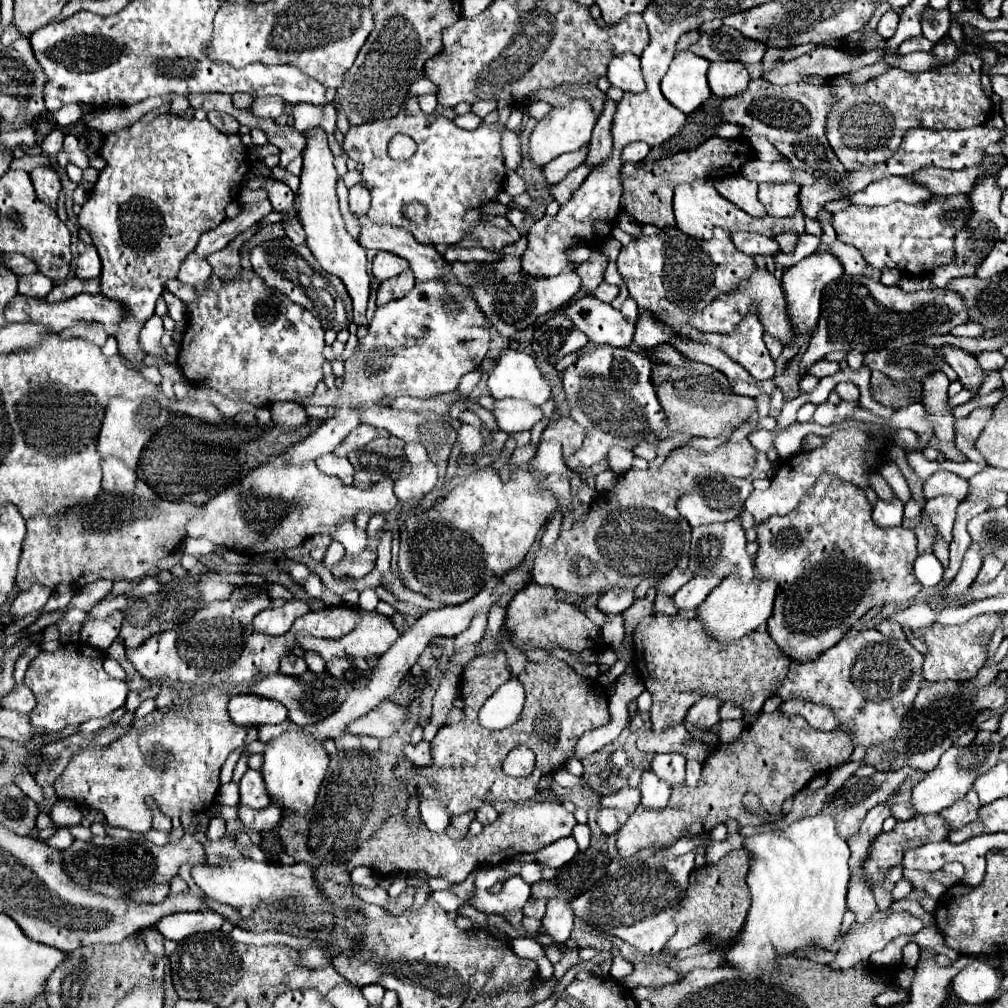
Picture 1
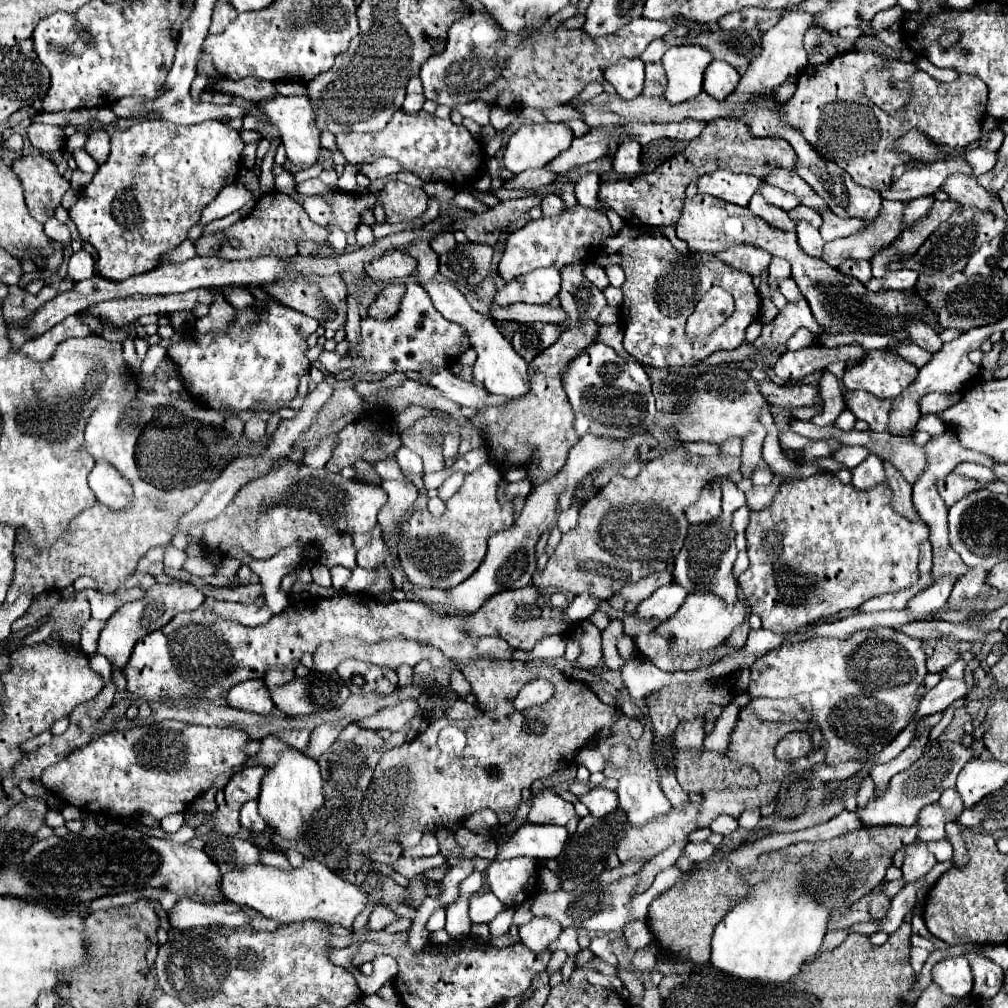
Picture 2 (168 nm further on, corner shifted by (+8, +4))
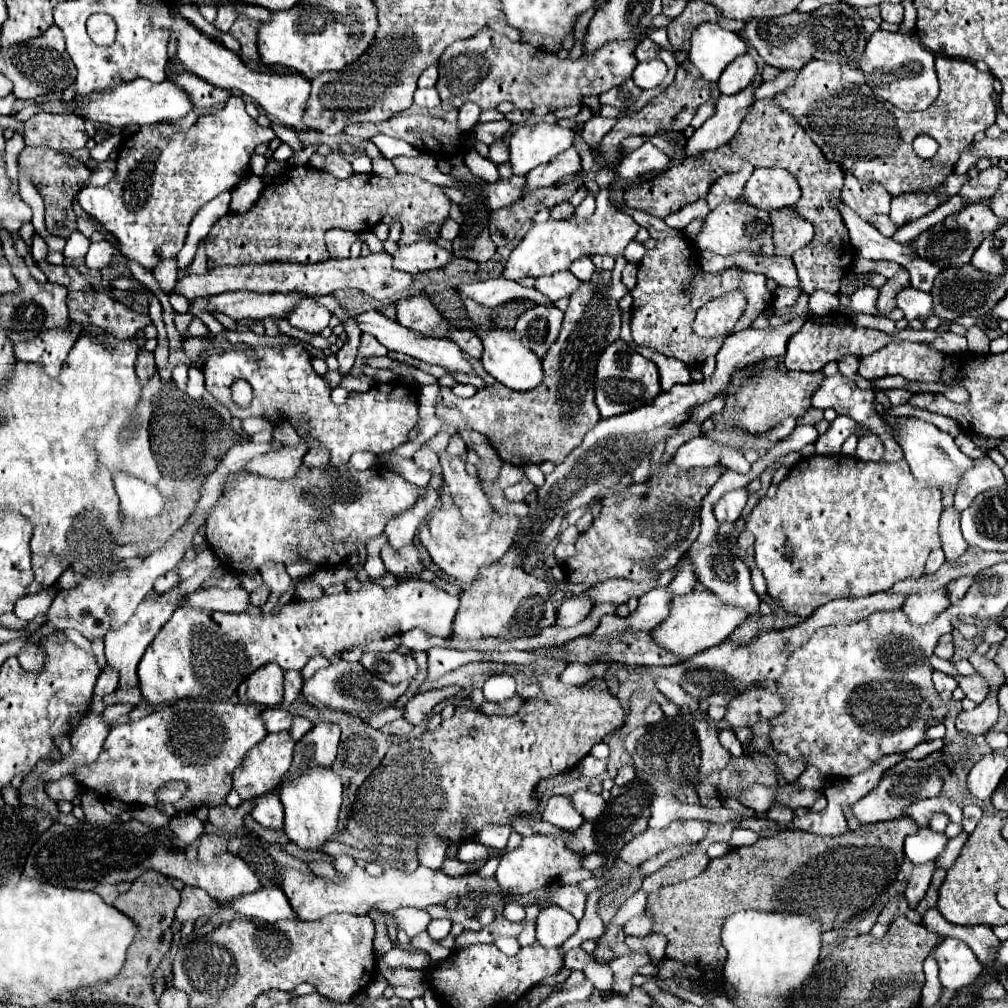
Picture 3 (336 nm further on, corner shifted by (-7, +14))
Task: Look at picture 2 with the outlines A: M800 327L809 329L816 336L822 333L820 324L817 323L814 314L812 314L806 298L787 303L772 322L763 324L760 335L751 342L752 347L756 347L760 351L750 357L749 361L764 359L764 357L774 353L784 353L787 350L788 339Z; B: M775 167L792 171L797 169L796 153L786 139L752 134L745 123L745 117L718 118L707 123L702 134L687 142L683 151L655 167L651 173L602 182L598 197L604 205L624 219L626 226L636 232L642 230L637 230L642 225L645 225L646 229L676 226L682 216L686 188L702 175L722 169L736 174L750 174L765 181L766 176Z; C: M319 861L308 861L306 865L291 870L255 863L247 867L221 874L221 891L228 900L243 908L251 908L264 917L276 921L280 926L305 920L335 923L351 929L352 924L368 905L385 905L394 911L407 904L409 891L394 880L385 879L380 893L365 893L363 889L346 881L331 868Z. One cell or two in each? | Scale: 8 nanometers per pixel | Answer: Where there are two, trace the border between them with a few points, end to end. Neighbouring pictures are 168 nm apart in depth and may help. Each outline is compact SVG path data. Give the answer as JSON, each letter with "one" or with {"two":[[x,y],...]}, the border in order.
{"A":"one","B":"one","C":"one"}

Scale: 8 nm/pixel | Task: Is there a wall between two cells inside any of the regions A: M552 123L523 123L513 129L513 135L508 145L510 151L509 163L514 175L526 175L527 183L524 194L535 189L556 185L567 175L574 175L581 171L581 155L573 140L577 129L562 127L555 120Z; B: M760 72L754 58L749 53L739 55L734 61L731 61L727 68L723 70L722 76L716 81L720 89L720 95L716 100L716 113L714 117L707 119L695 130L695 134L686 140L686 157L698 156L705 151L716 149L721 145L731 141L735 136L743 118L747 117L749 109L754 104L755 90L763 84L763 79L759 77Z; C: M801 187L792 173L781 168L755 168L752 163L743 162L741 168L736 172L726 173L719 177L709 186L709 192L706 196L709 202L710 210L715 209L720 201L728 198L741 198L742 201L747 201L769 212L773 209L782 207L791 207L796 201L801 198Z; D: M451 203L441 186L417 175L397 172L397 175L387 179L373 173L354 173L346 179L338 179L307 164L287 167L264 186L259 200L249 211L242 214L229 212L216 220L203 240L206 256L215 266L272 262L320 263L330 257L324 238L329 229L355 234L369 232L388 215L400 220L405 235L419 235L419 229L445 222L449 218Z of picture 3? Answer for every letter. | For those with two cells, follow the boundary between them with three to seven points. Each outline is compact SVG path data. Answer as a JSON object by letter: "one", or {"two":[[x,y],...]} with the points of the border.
{"A":{"two":[[572,146],[561,151],[547,162],[535,166],[525,174]]},"B":{"two":[[758,77],[733,94],[720,94]]},"C":{"two":[[756,168],[746,181],[745,188],[740,197]]},"D":"one"}

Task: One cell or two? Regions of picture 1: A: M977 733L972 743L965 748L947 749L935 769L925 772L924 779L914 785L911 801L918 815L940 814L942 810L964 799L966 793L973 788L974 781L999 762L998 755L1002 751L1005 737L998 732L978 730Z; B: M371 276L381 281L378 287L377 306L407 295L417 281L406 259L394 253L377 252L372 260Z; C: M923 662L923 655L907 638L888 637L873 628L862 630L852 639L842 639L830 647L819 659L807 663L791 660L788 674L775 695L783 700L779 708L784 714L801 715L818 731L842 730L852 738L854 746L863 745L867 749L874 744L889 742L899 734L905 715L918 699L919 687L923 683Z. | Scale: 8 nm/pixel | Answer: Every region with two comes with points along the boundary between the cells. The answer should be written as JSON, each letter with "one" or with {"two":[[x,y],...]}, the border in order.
{"A":"one","B":{"two":[[408,270],[403,270],[381,282]]},"C":{"two":[[783,701],[790,698],[804,698],[814,702],[825,703],[833,711],[839,729]]}}

